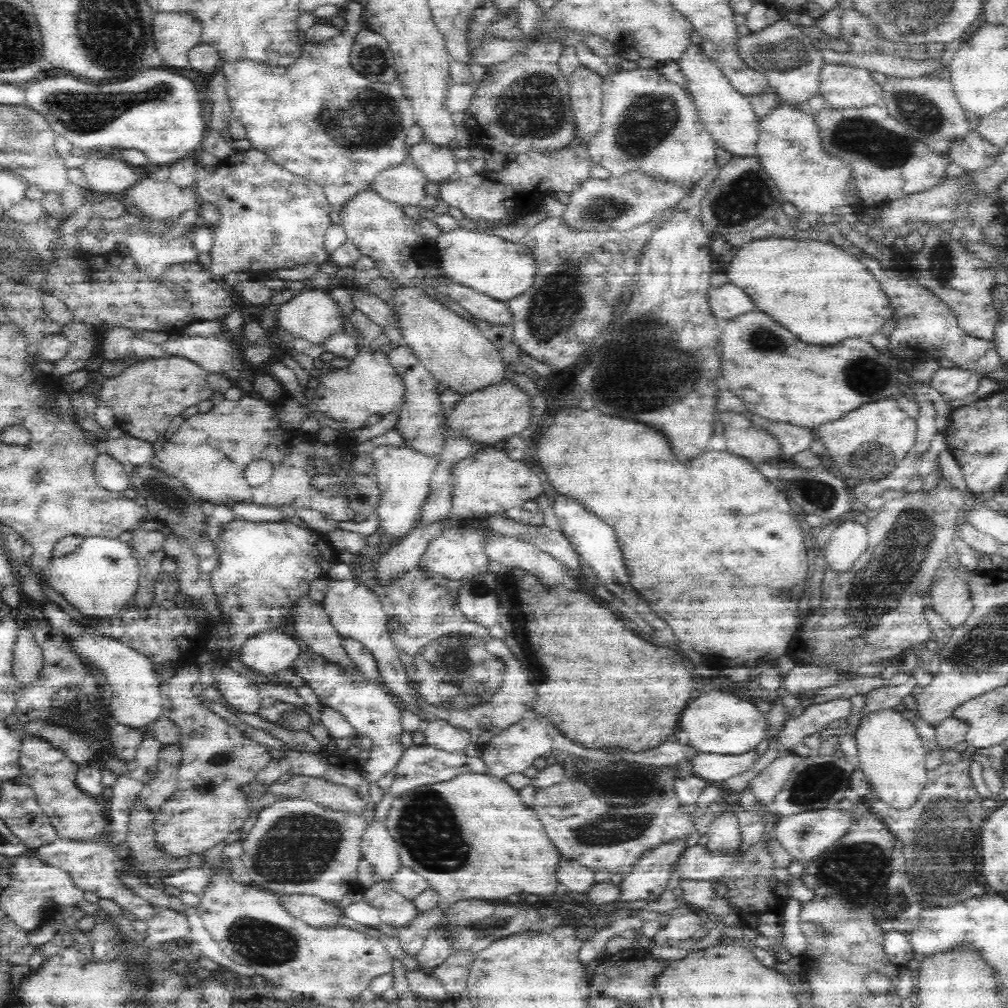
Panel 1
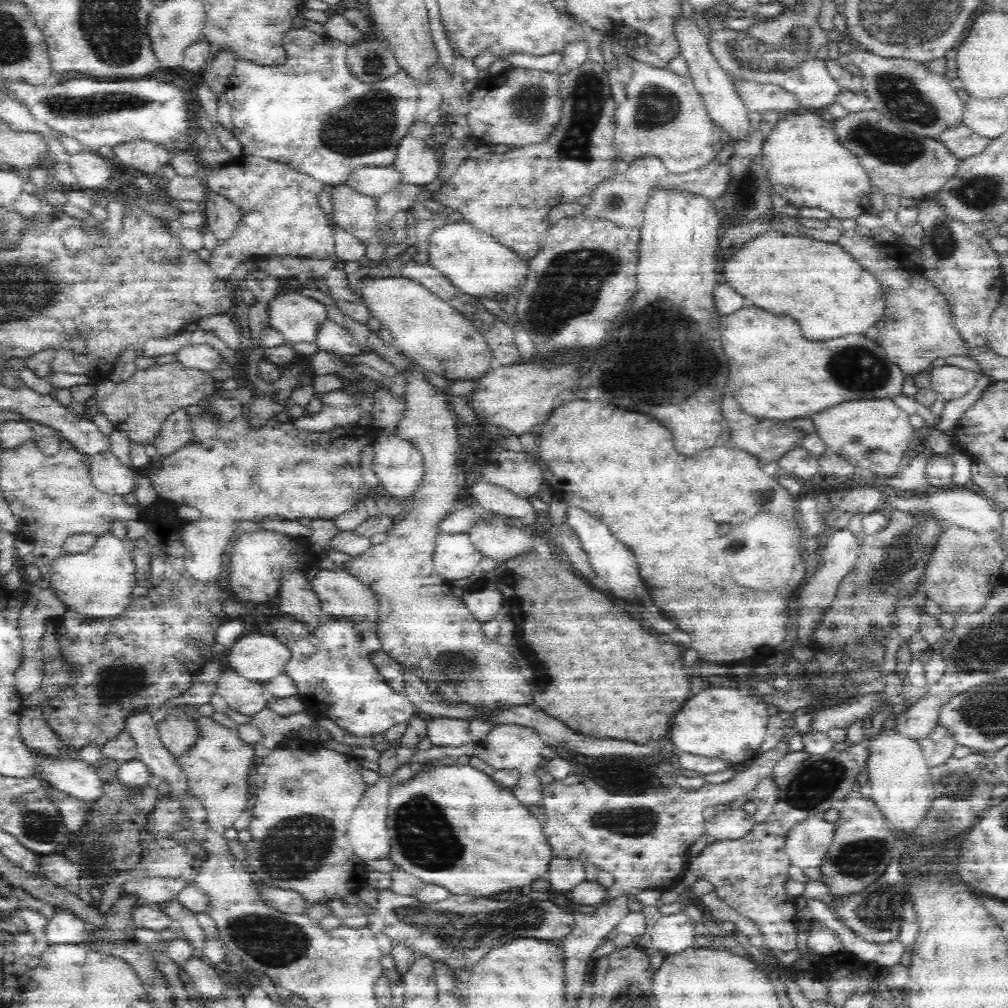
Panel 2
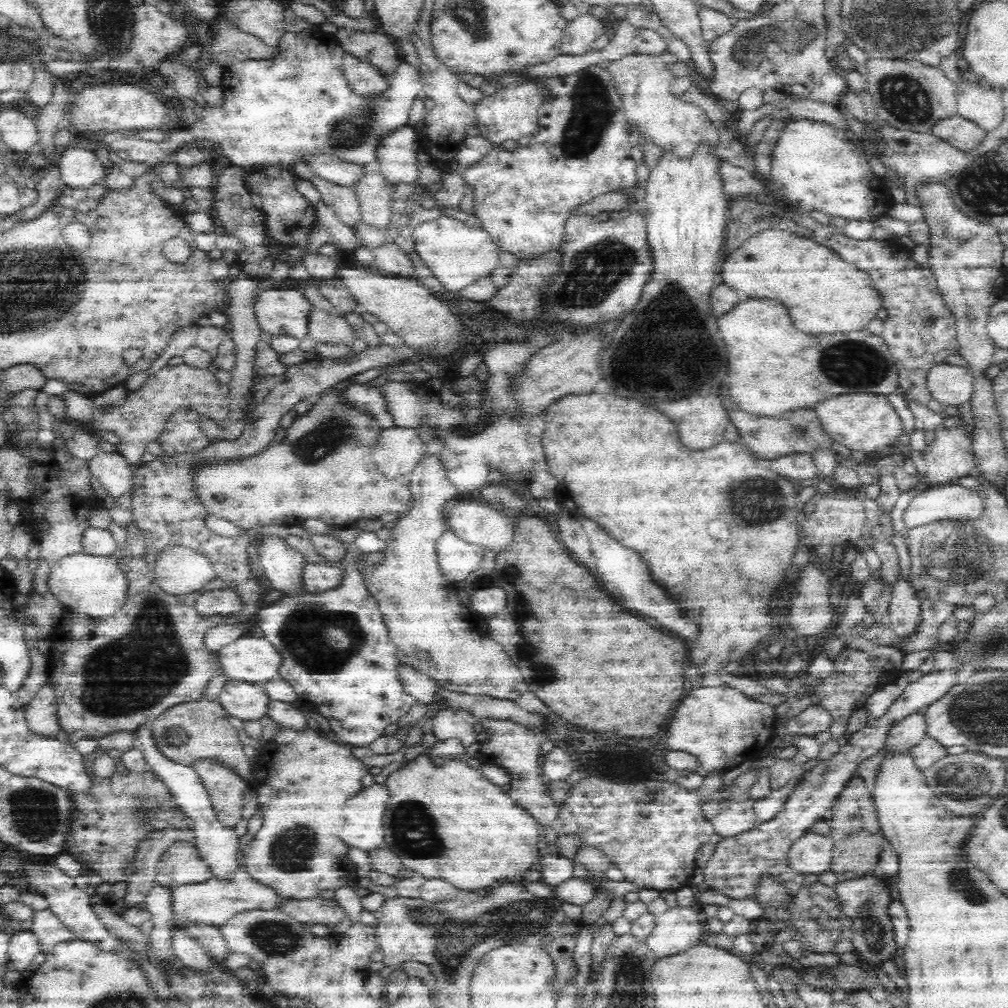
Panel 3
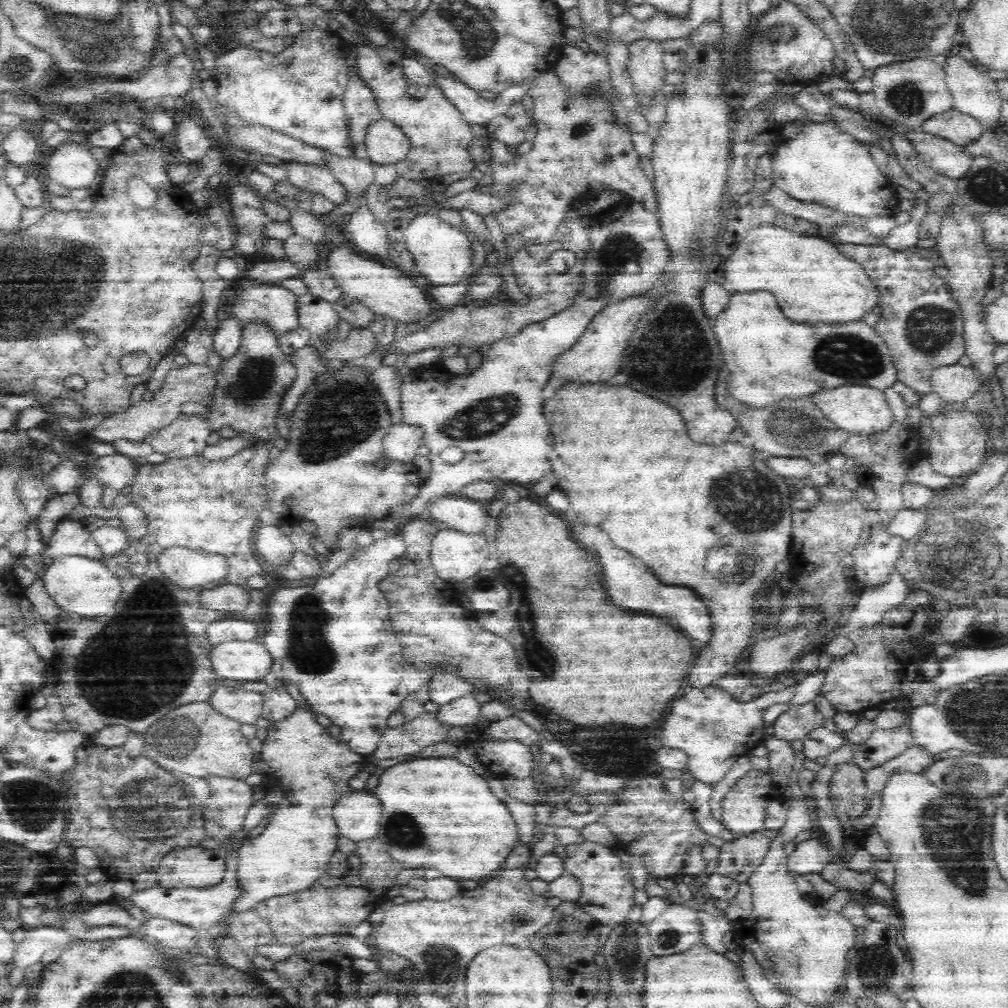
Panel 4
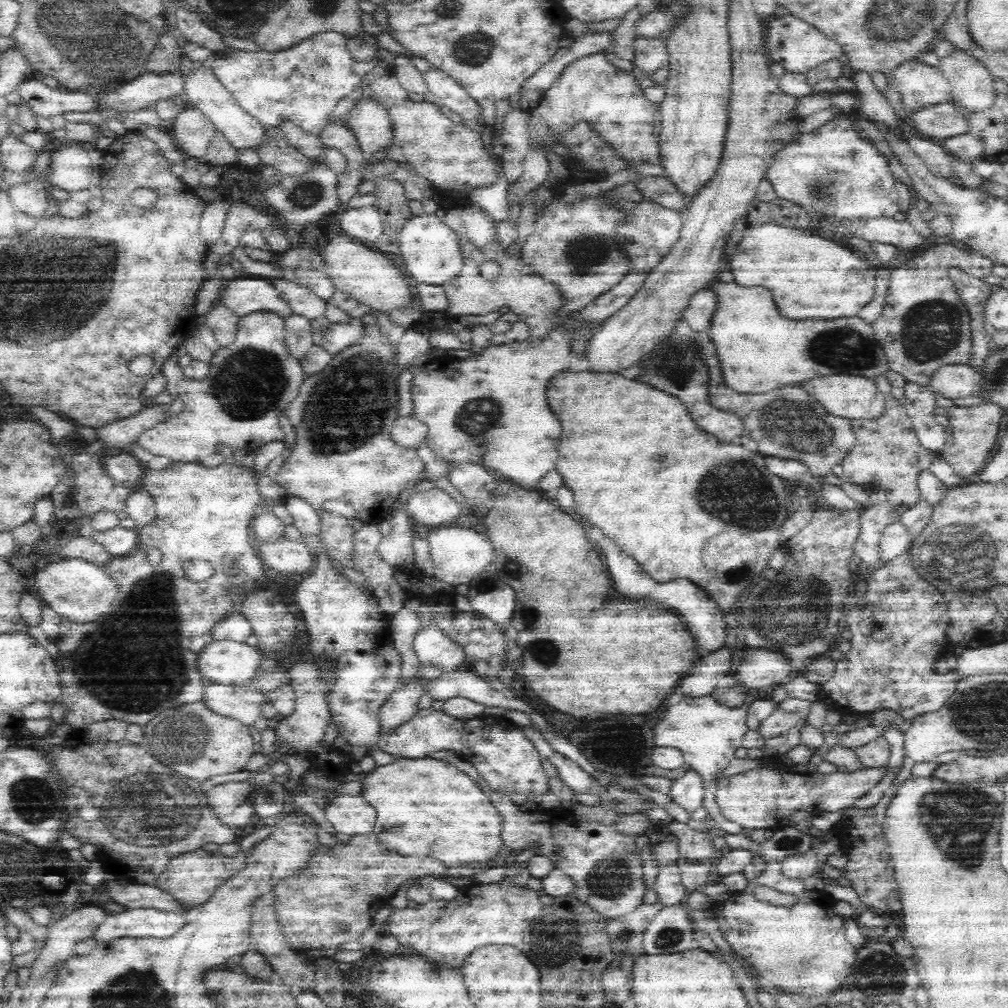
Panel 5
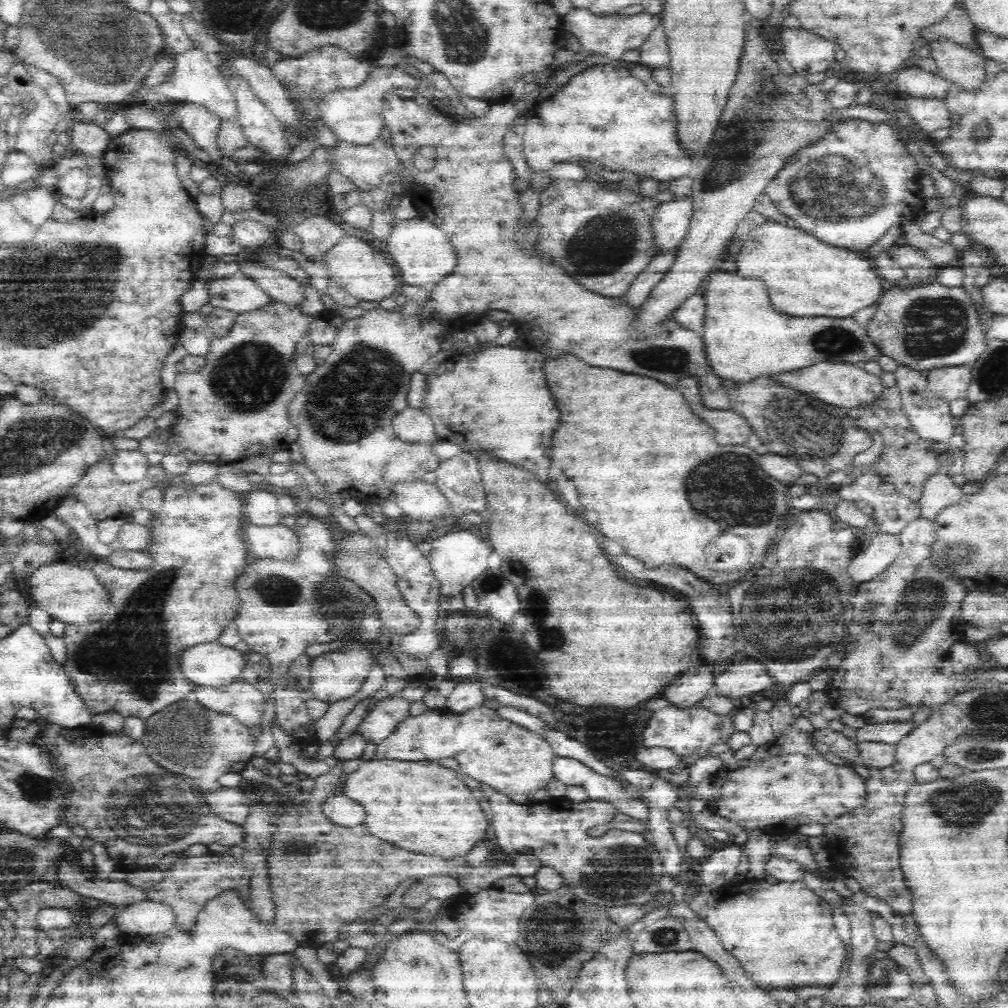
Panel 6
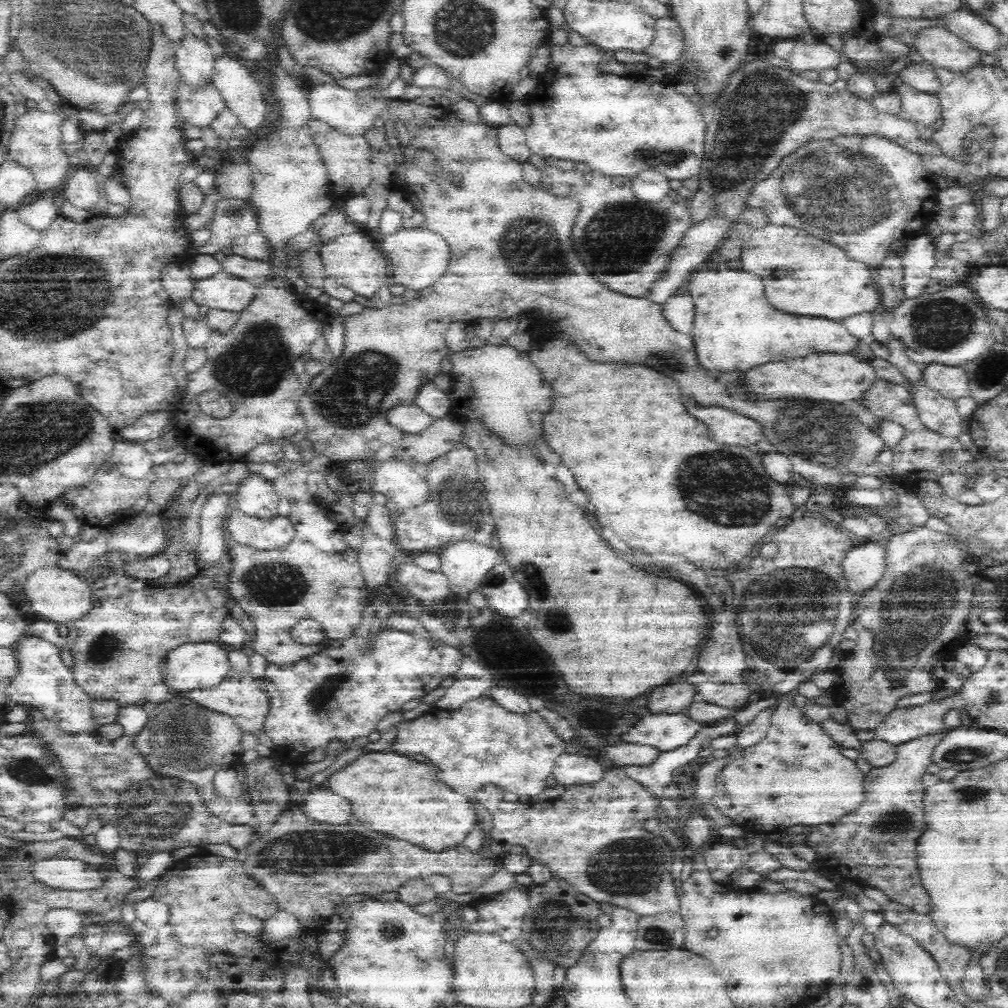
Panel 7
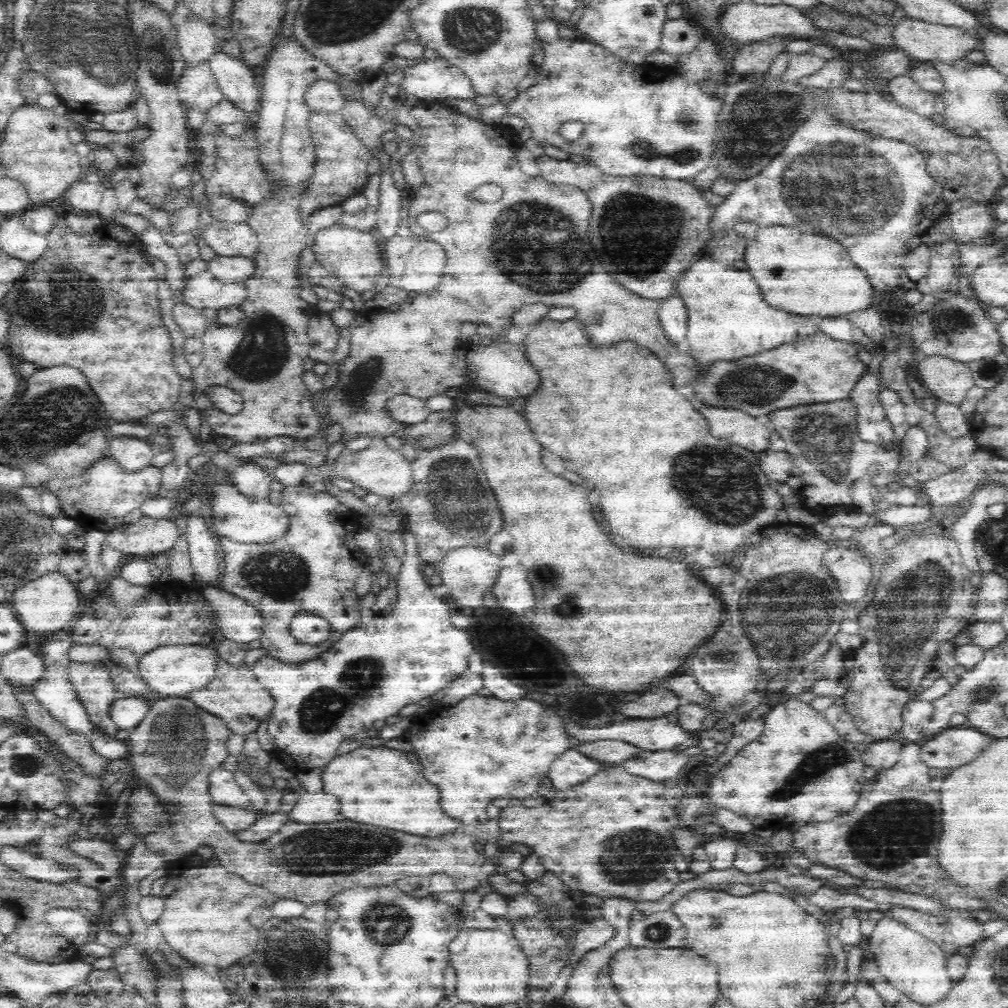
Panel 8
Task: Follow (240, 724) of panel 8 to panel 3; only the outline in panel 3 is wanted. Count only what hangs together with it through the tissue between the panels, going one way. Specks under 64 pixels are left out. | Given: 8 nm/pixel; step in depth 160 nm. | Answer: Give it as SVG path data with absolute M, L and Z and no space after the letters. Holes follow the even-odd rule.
M229 679L217 699L229 716L246 722L266 716L270 701L262 685Z

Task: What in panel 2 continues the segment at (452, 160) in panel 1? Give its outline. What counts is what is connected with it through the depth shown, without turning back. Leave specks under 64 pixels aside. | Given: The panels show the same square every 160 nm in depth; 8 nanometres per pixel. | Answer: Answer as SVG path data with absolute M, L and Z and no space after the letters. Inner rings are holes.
M404 135L395 148L395 159L391 167L395 170L401 182L411 185L432 185L440 172L440 157L437 146L429 147L424 141L412 135Z

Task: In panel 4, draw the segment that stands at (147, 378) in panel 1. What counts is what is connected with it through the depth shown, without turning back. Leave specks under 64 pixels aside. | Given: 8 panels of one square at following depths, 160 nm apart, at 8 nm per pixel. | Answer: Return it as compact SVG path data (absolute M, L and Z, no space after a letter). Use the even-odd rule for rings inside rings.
M189 363L183 367L177 366L167 375L166 385L154 393L152 399L141 400L130 406L128 410L106 417L98 426L90 430L92 436L103 443L112 443L116 439L142 441L146 435L168 426L177 416L180 416L180 406L185 402L198 402L204 405L209 403L215 390L215 371L206 365Z

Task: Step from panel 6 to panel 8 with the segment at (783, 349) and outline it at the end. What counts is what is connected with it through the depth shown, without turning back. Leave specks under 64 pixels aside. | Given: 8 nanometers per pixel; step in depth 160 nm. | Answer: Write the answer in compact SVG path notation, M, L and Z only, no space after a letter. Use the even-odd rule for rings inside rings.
M708 255L694 261L674 285L674 293L684 300L688 311L684 348L696 362L709 363L756 355L794 338L821 332L812 318L768 306L754 278L746 270L724 270L720 262Z

